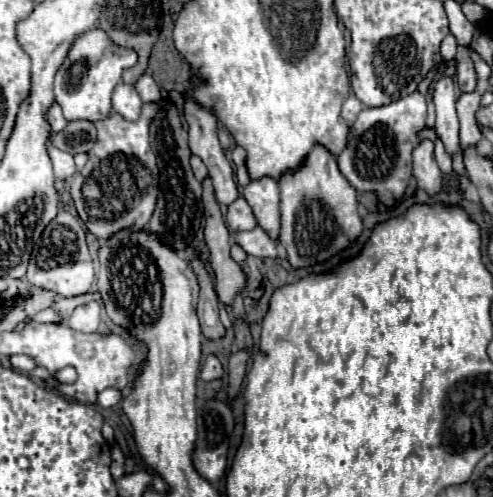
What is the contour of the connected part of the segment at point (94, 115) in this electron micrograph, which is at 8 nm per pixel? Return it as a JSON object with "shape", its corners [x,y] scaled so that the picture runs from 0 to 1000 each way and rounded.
{"shape":[[[187,58],[174,70],[158,74],[110,159],[114,207],[126,215],[130,235],[138,243],[174,239],[191,247],[203,239],[215,239],[227,223],[227,207],[223,207],[227,183],[247,163],[247,143],[256,135],[268,135],[276,119],[280,111],[268,99],[231,91],[211,62]]]}

